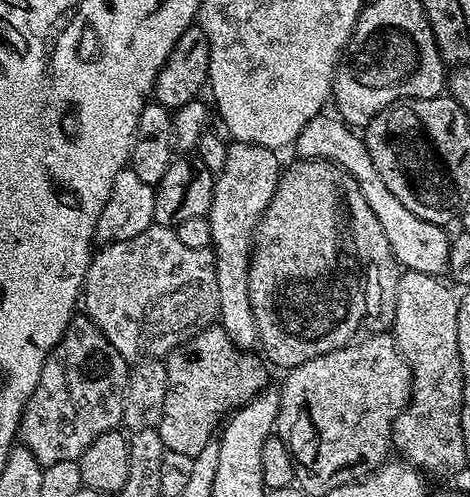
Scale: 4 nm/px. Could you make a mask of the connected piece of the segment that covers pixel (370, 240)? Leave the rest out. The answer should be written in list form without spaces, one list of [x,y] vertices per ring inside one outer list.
[[[321,158],[297,160],[294,163],[290,170],[288,167],[282,173],[281,183],[259,220],[257,232],[253,236],[253,254],[249,258],[251,312],[255,312],[259,350],[270,363],[273,361],[275,365],[285,366],[284,368],[298,366],[307,360],[315,360],[315,356],[323,356],[327,352],[335,352],[339,348],[350,345],[362,333],[361,326],[365,332],[388,331],[393,324],[395,292],[399,288],[399,280],[403,273],[397,257],[391,252],[391,244],[387,244],[387,235],[383,233],[379,220],[375,220],[375,212],[371,212],[371,204],[367,204],[363,192],[359,192],[359,184],[355,184],[352,176],[341,166],[333,162],[324,162]]]

